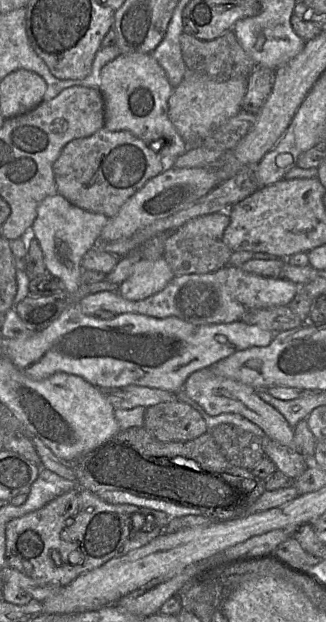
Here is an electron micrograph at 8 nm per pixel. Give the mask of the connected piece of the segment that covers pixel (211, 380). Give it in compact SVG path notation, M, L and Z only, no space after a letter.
M208 367L192 373L185 381L182 390L209 415L240 414L258 425L266 433L267 439L295 448L294 429L280 412L259 398L257 390L253 387L233 379L218 376Z

